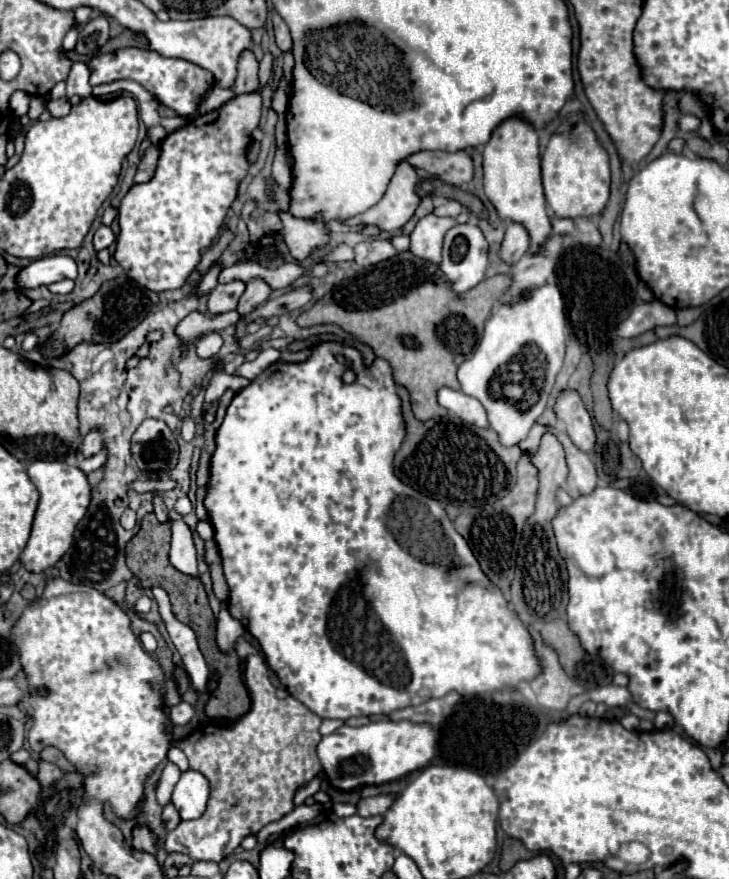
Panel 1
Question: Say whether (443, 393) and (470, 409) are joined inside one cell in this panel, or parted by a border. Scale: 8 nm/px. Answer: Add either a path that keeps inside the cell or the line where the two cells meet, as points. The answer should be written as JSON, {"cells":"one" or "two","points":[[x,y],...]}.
{"cells":"one","points":[[456,405]]}

